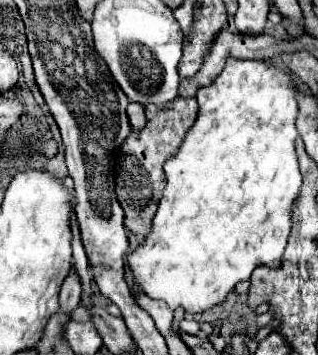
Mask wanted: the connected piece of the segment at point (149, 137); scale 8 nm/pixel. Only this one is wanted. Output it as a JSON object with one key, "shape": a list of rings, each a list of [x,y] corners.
{"shape":[[[180,97],[168,103],[164,111],[156,111],[156,107],[146,107],[146,127],[142,131],[132,131],[130,137],[122,143],[116,155],[116,195],[126,213],[124,225],[136,237],[146,237],[152,231],[152,219],[166,187],[166,177],[162,165],[176,155],[186,133],[194,125],[198,117],[198,103],[194,97]]]}

